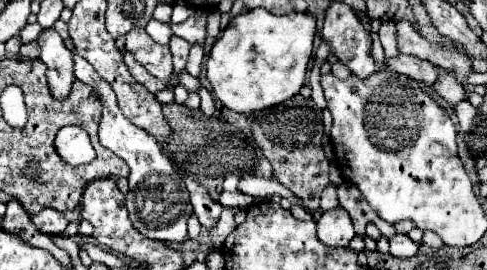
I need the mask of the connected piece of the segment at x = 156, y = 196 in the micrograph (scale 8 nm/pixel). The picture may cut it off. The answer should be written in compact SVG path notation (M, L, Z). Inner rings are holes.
M74 56L74 74L80 82L92 86L98 92L98 98L102 102L102 120L100 120L100 144L108 150L112 150L116 156L126 160L130 166L130 190L126 194L126 206L130 212L132 202L132 224L138 232L142 232L146 238L162 240L180 244L186 238L186 222L188 214L192 212L190 196L186 190L184 180L174 170L170 158L164 154L162 146L150 138L150 134L138 126L134 126L118 108L118 102L114 98L114 90L110 90L110 84L106 84L96 70L82 60L82 56Z

